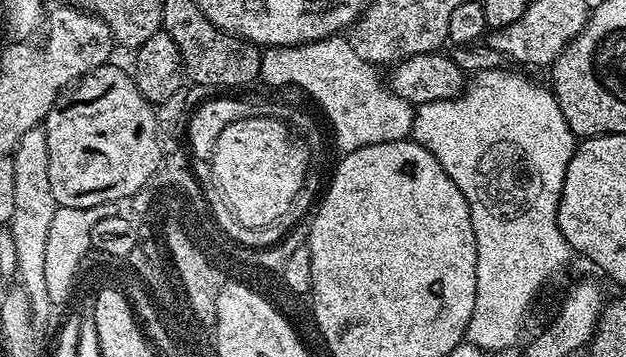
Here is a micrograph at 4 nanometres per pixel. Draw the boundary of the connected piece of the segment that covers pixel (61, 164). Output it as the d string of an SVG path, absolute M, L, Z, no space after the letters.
M114 66L89 71L73 87L63 91L46 114L44 130L48 141L48 185L59 207L88 209L105 203L114 205L137 194L155 178L162 157L157 147L155 108L142 96L131 72Z

